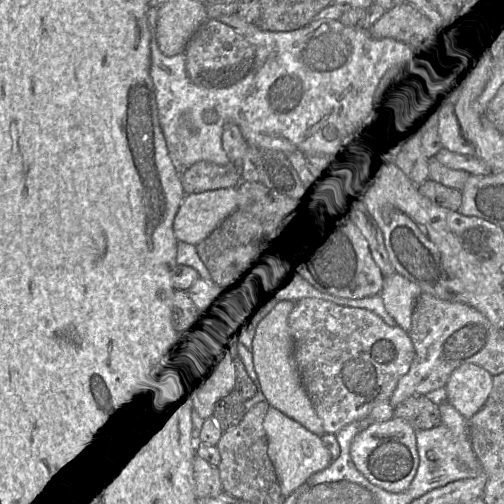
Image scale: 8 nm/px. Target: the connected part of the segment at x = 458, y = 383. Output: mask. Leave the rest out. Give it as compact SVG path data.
M463 364L451 373L445 389L446 401L469 420L485 405L492 376L478 365Z

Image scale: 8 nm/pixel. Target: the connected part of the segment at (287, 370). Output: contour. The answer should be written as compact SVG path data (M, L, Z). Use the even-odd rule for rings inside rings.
M297 303L279 304L261 325L255 340L254 361L261 390L273 408L300 423L310 432L323 437L326 431L302 382L293 356L290 315Z

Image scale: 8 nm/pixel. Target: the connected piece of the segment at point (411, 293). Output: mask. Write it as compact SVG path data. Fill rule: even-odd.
M397 272L385 277L381 290L384 307L405 332L411 327L413 309L422 294L421 288Z

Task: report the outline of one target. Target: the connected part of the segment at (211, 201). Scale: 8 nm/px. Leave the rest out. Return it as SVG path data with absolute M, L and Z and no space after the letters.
M237 187L185 194L173 221L177 240L198 245L237 209L238 197Z

